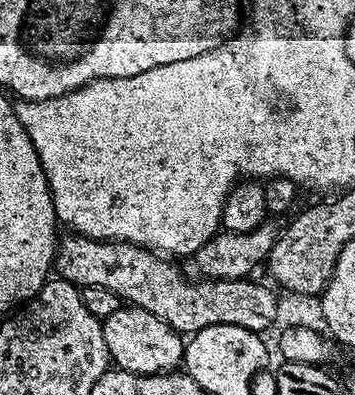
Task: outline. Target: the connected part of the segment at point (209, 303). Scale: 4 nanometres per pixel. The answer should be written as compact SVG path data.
M76 234L65 235L60 237L55 257L55 272L60 279L69 280L80 289L87 286L103 286L103 290L111 290L111 294L115 294L126 305L142 308L155 314L155 318L167 322L176 332L192 334L207 326L243 326L243 330L261 334L264 333L264 328L272 326L273 319L277 316L276 294L278 295L278 293L268 283L266 283L267 285L256 284L256 279L253 278L188 280L173 265L176 263L170 262L164 255L151 252L147 248L140 248L138 244L127 244L124 240L92 240Z

